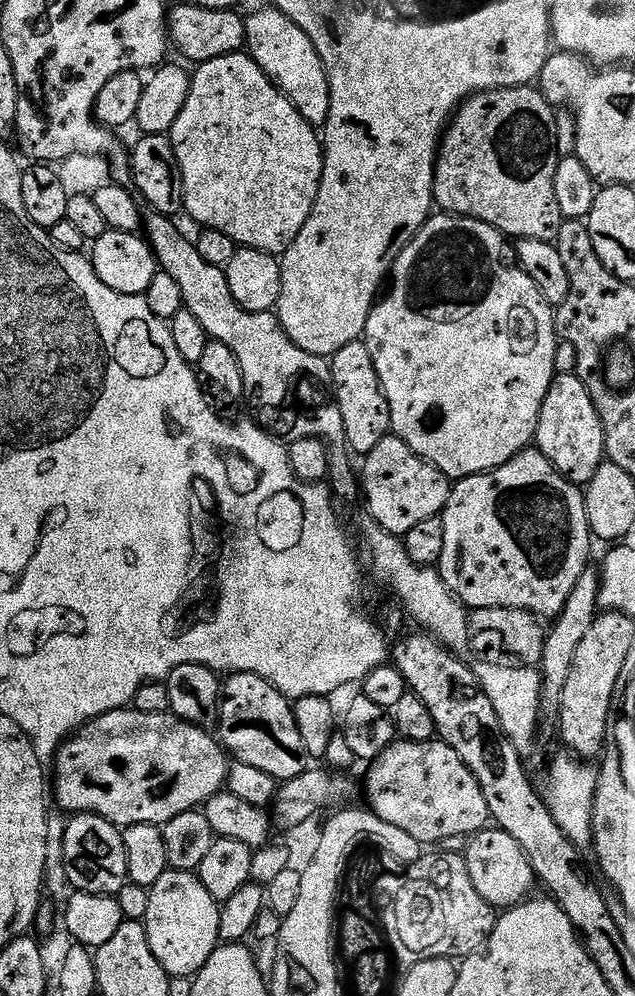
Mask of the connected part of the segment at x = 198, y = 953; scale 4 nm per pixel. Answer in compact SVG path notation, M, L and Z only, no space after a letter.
M164 872L158 882L148 889L150 894L150 907L146 909L146 918L142 921L146 930L146 938L150 942L150 950L154 950L154 958L166 969L169 977L195 977L203 970L206 962L210 962L210 954L221 943L218 922L220 921L220 904L202 886L199 875L190 872Z

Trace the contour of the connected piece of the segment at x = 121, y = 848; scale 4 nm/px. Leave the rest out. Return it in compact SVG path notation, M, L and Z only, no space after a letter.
M92 812L73 815L66 823L64 869L69 885L75 891L117 896L122 886L129 883L123 831Z

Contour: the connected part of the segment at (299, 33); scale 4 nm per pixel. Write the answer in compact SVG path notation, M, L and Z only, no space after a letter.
M265 6L261 12L250 15L244 22L244 39L246 51L272 83L287 96L288 101L313 126L323 126L330 114L330 86L328 75L324 69L318 50L314 50L314 42L286 14L277 8Z

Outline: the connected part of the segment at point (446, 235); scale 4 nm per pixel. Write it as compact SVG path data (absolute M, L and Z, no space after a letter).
M433 214L420 227L419 234L401 250L390 273L392 289L388 293L385 291L382 299L372 305L372 312L364 327L362 339L370 350L370 358L374 358L374 370L390 406L392 432L399 440L406 442L406 446L410 446L414 454L442 470L442 474L446 474L452 482L483 472L492 472L498 466L513 460L535 441L538 414L542 414L542 402L546 402L546 394L558 375L555 368L558 337L553 305L544 301L534 278L530 278L530 274L526 274L516 263L513 245L494 226L469 216Z

